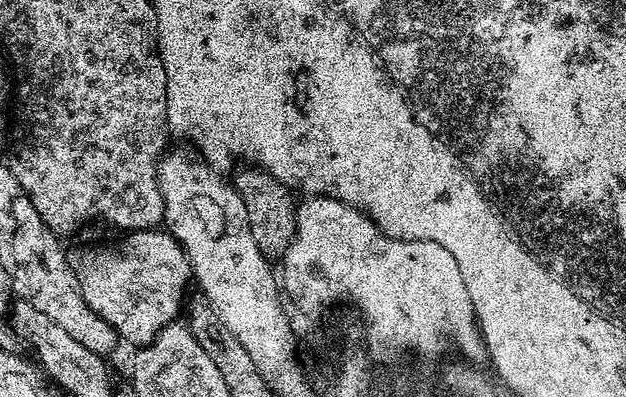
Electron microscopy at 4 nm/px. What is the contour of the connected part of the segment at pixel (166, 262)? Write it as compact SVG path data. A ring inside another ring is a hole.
M135 229L124 234L122 241L89 249L81 257L81 265L76 266L80 291L87 307L101 316L107 324L116 329L118 338L130 341L136 347L144 347L153 338L178 320L181 300L185 297L185 284L194 276L185 249L167 231L156 229Z

